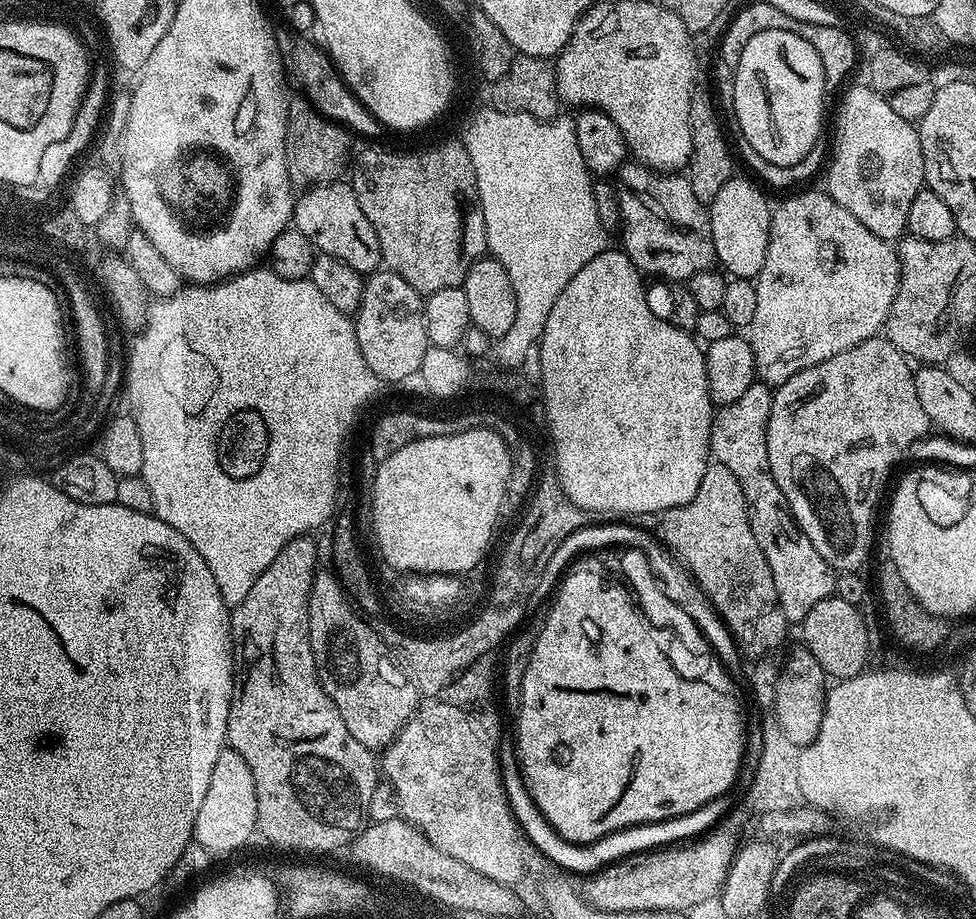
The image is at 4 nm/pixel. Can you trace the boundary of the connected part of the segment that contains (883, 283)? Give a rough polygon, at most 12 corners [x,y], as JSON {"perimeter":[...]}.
{"perimeter":[[827,191],[772,213],[746,339],[786,383],[883,329],[900,254]]}

